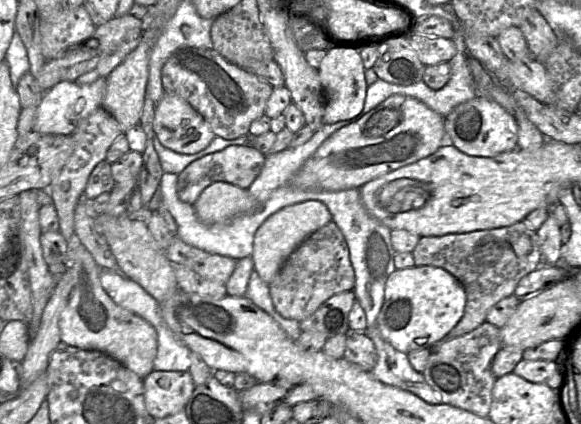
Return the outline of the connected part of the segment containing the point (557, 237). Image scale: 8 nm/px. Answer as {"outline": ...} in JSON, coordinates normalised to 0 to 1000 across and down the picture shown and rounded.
{"outline":[[[945,491],[941,517],[923,545],[933,625],[960,625],[969,608],[969,578],[966,571],[964,533]]]}

